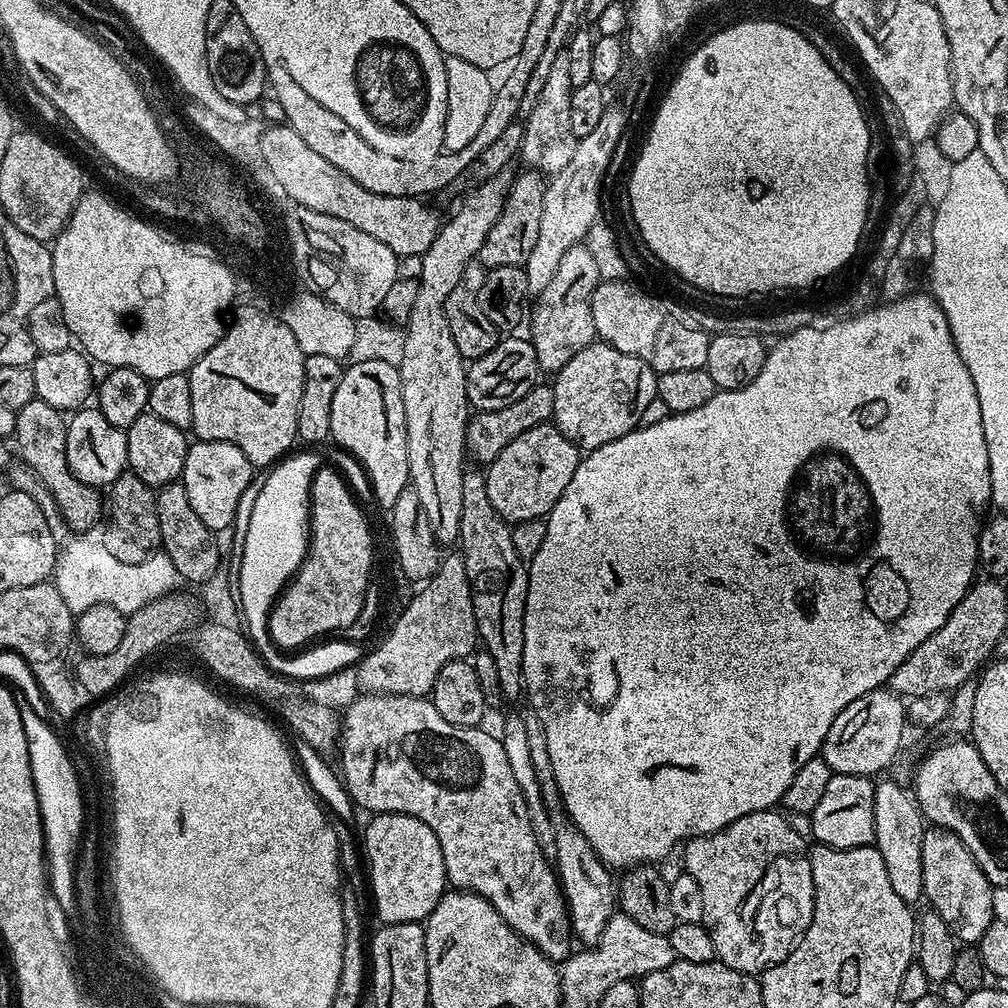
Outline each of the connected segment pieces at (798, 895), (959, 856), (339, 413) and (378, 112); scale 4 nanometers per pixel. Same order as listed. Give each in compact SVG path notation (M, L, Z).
M807 855L779 856L770 862L760 880L760 901L756 904L754 931L760 941L758 962L761 969L785 960L806 934L814 914L814 874Z
M925 827L922 838L922 886L923 899L929 900L931 911L942 916L946 926L964 946L979 945L982 934L992 925L994 919L994 885L974 862L970 850L949 828Z
M393 361L349 363L330 406L331 439L337 440L364 467L372 483L372 496L390 510L398 494L410 487L410 462L406 450L406 410L402 406L400 370Z
M380 36L380 40L372 40L372 44L364 44L364 48L360 48L356 64L352 64L352 84L356 88L356 100L360 100L360 108L364 108L364 116L368 116L368 120L372 120L380 132L392 132L392 136L408 136L412 130L406 124L406 116L396 100L396 64L398 72L404 66L408 66L410 72L414 68L422 72L422 68L425 68L424 60L420 60L416 48L408 48L404 40L384 40L384 36Z

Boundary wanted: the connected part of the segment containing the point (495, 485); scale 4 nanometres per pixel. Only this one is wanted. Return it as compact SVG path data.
M555 424L534 426L526 430L526 434L518 434L518 438L487 465L485 486L490 503L503 520L512 524L547 517L554 502L562 498L562 490L570 486L570 478L574 478L581 459L581 449L559 432Z

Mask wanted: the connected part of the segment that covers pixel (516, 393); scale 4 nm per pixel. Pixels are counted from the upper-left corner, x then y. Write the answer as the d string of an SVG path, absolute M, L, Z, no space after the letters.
M512 334L502 338L490 350L490 354L482 354L482 358L471 361L466 371L466 394L468 403L476 412L493 412L510 406L510 402L518 402L518 398L525 396L538 383L541 375L538 366L538 354L534 354L531 339L524 340L520 334Z

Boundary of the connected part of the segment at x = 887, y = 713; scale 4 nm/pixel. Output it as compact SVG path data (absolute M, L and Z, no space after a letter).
M887 686L870 690L862 694L862 698L854 698L854 702L850 702L846 710L842 710L838 718L834 718L830 726L830 734L826 734L822 749L826 766L830 766L832 773L838 776L875 777L880 774L875 772L880 772L895 762L896 755L900 752L900 743L904 740L904 728L906 729L905 701Z

